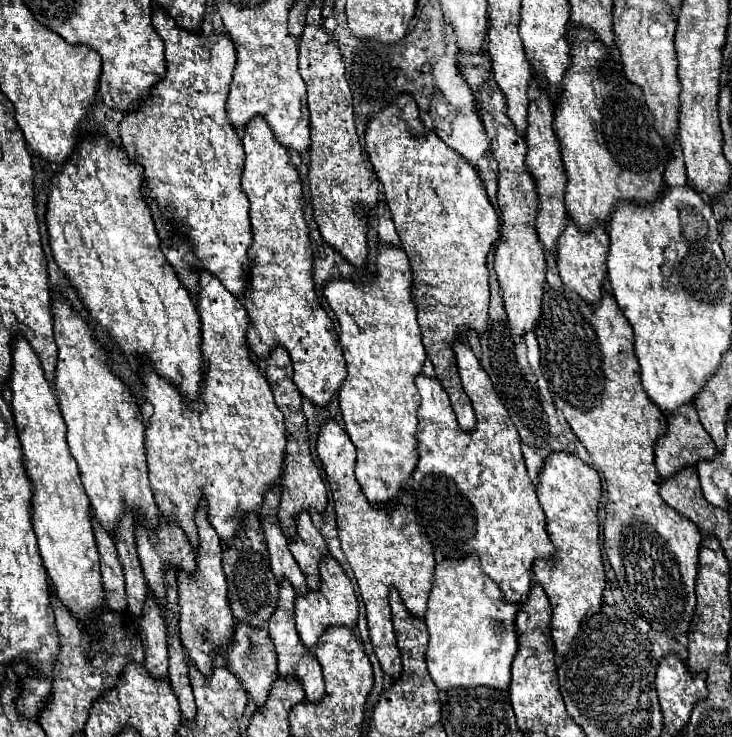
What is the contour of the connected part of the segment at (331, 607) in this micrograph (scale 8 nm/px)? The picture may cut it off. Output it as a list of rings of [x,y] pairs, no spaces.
[[[332,556],[322,558],[322,562],[320,562],[320,580],[322,580],[320,590],[318,592],[308,592],[306,596],[298,596],[296,598],[296,608],[294,608],[296,630],[300,634],[302,644],[310,652],[316,648],[318,640],[322,638],[322,634],[328,628],[334,628],[334,626],[352,628],[358,622],[358,600],[356,600],[354,588],[350,584],[348,576],[344,574],[342,566]]]

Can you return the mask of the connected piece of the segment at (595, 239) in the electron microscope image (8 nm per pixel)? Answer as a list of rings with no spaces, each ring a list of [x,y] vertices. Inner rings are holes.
[[[568,222],[564,234],[558,240],[556,262],[558,262],[560,278],[562,278],[562,282],[568,290],[574,290],[588,304],[598,304],[602,300],[604,290],[606,290],[606,282],[608,282],[608,278],[606,278],[608,248],[610,248],[608,232],[602,226],[594,228],[590,232],[582,232],[580,228],[576,228],[576,224]]]

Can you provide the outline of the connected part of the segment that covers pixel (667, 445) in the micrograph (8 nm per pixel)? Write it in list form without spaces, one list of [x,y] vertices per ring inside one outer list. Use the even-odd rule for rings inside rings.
[[[686,404],[680,408],[680,412],[674,412],[672,418],[668,418],[668,434],[662,436],[656,444],[656,470],[664,480],[676,476],[686,466],[696,466],[702,460],[712,460],[716,456],[716,446],[710,438],[710,434],[702,428],[698,414],[692,404]]]

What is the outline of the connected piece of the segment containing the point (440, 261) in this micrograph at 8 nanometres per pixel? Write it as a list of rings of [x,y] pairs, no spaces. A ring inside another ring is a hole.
[[[398,96],[392,102],[392,106],[372,116],[366,128],[366,152],[382,184],[396,232],[402,240],[402,248],[408,254],[408,260],[412,266],[412,278],[414,278],[412,290],[414,290],[414,302],[418,308],[418,324],[422,328],[422,342],[426,348],[426,354],[428,358],[432,358],[436,376],[450,396],[460,428],[464,432],[474,432],[476,416],[474,416],[470,398],[462,390],[462,382],[458,378],[454,344],[462,340],[468,330],[474,330],[480,336],[488,326],[490,284],[488,284],[486,256],[498,240],[498,216],[492,204],[488,202],[488,194],[476,170],[458,152],[448,148],[432,130],[424,128],[412,96]],[[428,296],[432,300],[432,306],[436,306],[438,310],[436,316],[432,316],[432,308],[428,308]]]

